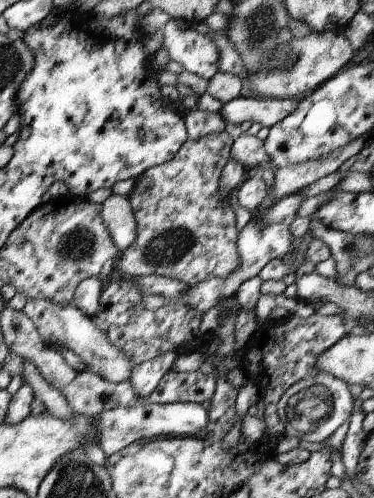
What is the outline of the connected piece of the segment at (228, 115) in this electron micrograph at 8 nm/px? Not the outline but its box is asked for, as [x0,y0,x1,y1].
[220,97,298,127]

